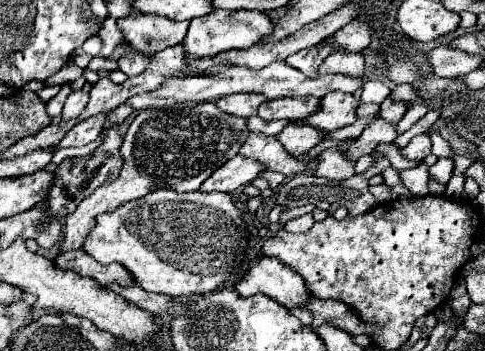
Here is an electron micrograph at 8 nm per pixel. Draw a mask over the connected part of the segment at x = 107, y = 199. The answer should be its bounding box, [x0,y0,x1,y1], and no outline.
[59,103,247,253]

